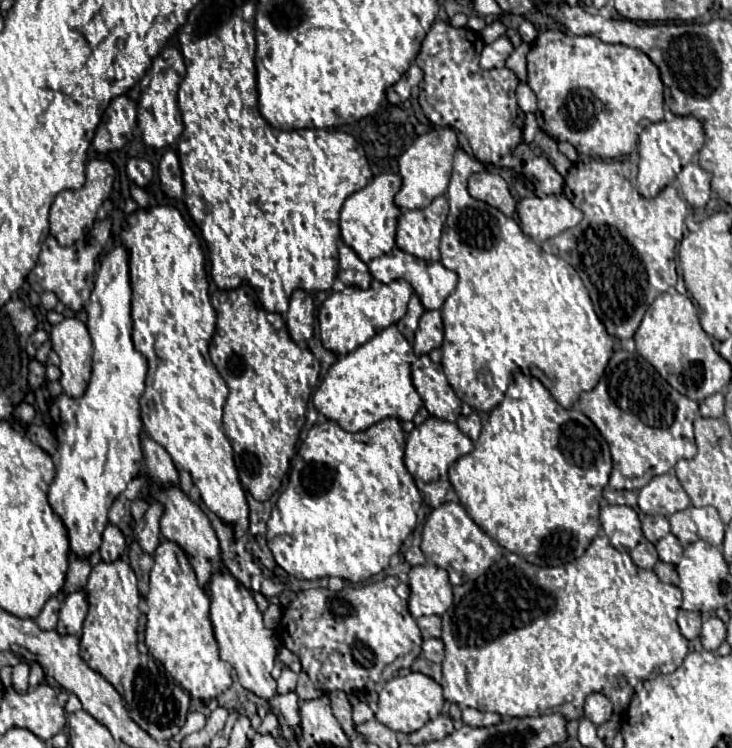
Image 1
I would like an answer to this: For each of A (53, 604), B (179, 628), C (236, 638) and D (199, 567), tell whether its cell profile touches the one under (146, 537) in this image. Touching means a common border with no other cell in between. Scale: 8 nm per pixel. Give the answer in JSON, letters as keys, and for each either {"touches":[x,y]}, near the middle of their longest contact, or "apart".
{"A":"apart","B":{"touches":[157,546]},"C":"apart","D":{"touches":[161,517]}}

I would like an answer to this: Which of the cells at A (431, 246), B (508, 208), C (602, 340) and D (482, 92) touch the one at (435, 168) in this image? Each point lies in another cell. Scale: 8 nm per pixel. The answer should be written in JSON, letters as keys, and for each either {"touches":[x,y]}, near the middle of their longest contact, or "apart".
{"A":{"touches":[426,205]},"B":"apart","C":{"touches":[451,171]},"D":{"touches":[449,127]}}

